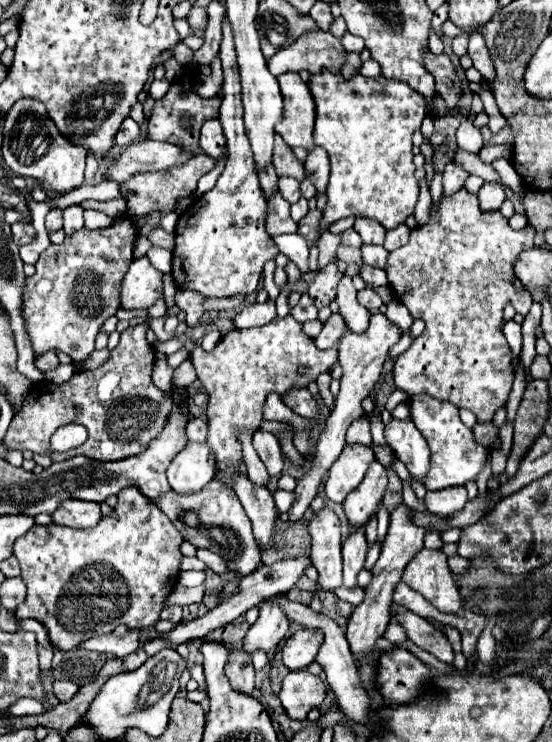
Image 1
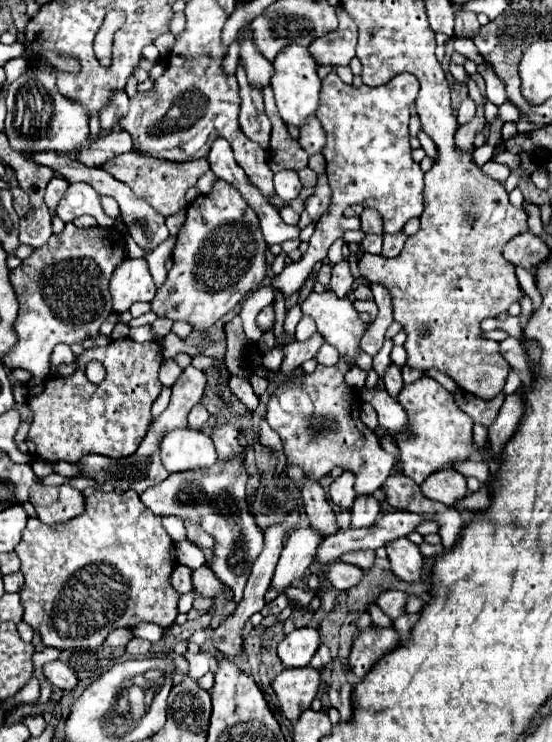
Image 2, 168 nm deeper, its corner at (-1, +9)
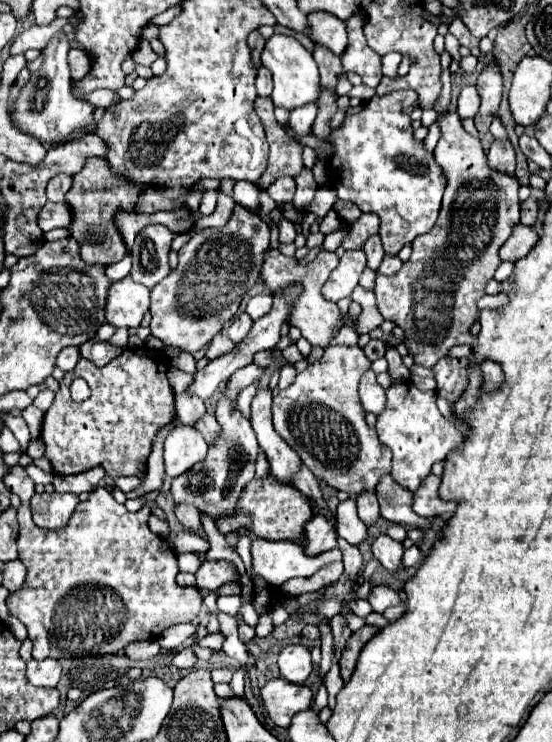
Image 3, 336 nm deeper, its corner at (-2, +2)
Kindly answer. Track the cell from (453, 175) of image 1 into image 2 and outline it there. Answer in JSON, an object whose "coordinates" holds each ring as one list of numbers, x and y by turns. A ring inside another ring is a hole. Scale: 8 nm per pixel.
{"coordinates":[[483,97,483,101,477,105,477,113,475,113,473,121,469,121,469,123,465,123,465,125,459,127,459,131,457,131,457,147,459,149,473,151,473,137,479,131,483,131,483,127,485,127,485,117,483,117,485,103,487,103,487,97]]}

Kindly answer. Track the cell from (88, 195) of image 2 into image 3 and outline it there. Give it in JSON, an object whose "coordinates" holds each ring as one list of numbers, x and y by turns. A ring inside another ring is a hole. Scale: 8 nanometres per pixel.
{"coordinates":[[46,202,46,206,42,208,42,212,38,216,38,224,44,232,48,232,52,228,68,228,72,218,74,218,74,212,70,210,68,204]]}

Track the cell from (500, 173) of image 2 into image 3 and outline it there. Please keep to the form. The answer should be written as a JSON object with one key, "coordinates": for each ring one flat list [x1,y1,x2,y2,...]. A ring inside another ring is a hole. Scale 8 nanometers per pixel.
{"coordinates":[[494,140,494,144,490,146,490,152,488,152,488,160,490,160,492,170,504,172,504,174,514,174,516,158,514,158,514,148,508,140,506,142]]}

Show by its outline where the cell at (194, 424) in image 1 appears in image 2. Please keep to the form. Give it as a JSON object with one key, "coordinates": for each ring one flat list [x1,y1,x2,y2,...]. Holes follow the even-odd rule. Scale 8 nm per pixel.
{"coordinates":[[197,403,197,405,191,409,191,413,189,413,189,427,191,427,191,429,205,427,207,419,209,419,209,413,207,413,207,409,205,409,201,403]]}

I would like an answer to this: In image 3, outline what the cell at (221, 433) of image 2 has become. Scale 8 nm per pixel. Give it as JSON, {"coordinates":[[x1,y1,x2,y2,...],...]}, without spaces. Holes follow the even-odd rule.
{"coordinates":[[206,414,200,422,196,422,196,430,204,436,208,444,212,444,218,438,218,434,222,432,222,428,218,426,218,420,212,414]]}

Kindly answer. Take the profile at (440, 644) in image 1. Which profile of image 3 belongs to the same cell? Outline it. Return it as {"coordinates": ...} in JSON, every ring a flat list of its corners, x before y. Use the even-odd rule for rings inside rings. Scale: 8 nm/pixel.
{"coordinates":[[374,586,374,588,370,590,370,594,368,594,368,602,370,602,370,606,372,606,374,612,384,612,386,608,396,606,396,604,400,602,400,598,398,598,398,594,396,594,392,588,388,588,388,586]]}

